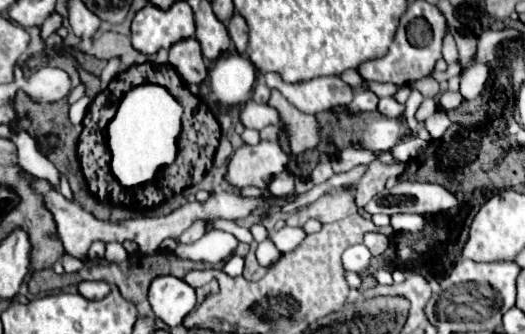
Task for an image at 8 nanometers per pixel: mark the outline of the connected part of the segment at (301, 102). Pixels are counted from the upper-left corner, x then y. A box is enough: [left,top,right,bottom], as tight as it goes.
[265,73,353,115]

